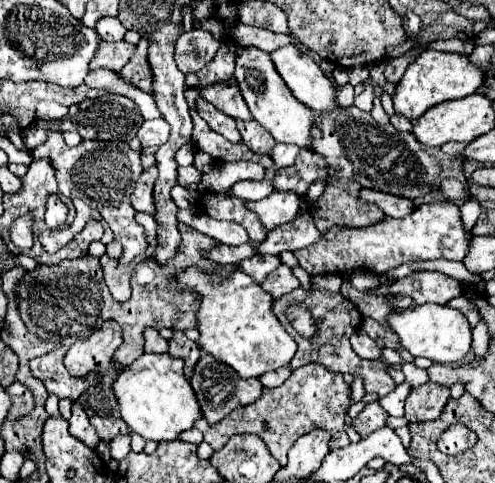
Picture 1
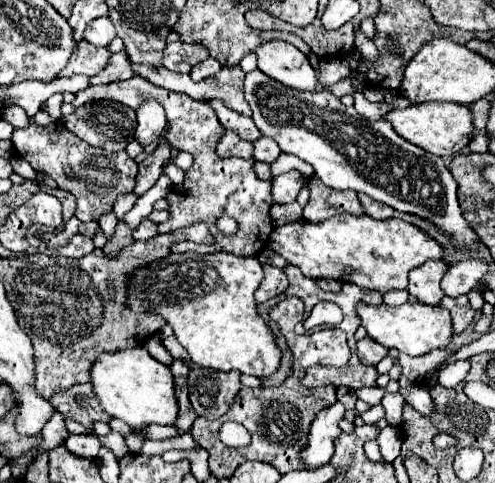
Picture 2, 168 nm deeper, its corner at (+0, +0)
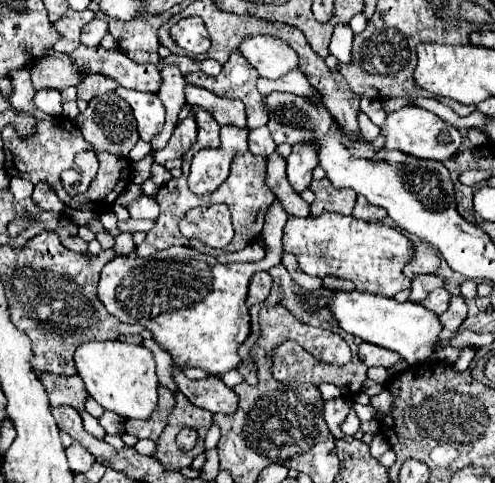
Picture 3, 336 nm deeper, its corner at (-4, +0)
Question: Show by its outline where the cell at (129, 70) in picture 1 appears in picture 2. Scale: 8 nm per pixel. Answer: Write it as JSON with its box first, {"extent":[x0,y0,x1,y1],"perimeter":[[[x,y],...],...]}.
{"extent":[89,51,133,85],"perimeter":[[[125,51],[117,53],[117,55],[111,55],[105,69],[99,71],[97,75],[93,75],[89,79],[91,85],[105,85],[105,83],[113,83],[113,81],[125,81],[133,77],[133,71],[129,67],[129,57]]]}

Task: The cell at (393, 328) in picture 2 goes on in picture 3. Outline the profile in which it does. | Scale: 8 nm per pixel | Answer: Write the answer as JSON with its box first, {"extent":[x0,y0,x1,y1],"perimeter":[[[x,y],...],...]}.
{"extent":[319,291,441,365],"perimeter":[[[337,291],[331,299],[321,299],[319,305],[329,305],[335,313],[341,329],[361,337],[367,343],[391,349],[399,353],[409,365],[419,365],[431,357],[435,343],[439,343],[441,321],[439,315],[431,309],[425,309],[419,303],[397,303],[395,299],[363,293],[363,291]]]}

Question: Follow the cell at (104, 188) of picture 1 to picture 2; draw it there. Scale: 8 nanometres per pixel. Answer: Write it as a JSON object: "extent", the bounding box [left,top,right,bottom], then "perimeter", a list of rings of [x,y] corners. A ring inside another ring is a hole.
{"extent":[11,121,137,221],"perimeter":[[[31,121],[27,127],[13,131],[11,143],[15,147],[15,153],[25,161],[29,161],[33,169],[43,171],[45,175],[57,181],[59,189],[69,191],[75,197],[77,201],[75,217],[81,221],[97,221],[103,213],[113,209],[113,203],[119,195],[129,193],[135,187],[137,163],[125,151],[107,153],[103,149],[91,147],[85,141],[81,141],[75,133],[69,133],[61,123],[49,123],[45,127],[39,127]],[[65,165],[73,167],[79,179],[69,181],[63,175]]]}

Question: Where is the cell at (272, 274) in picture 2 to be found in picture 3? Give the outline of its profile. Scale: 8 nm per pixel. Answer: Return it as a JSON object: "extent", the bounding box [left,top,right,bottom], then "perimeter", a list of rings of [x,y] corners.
{"extent":[247,271,273,305],"perimeter":[[[259,271],[253,275],[251,285],[249,285],[249,295],[247,295],[247,303],[255,305],[255,303],[263,303],[273,287],[273,279],[269,279],[267,271]]]}

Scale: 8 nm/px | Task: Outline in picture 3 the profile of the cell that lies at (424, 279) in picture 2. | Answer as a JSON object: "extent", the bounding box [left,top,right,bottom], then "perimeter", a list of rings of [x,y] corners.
{"extent":[405,243,441,279],"perimeter":[[[417,243],[415,259],[409,265],[405,265],[405,275],[409,279],[413,279],[423,273],[437,273],[439,265],[441,265],[441,259],[439,259],[437,251],[427,243]]]}

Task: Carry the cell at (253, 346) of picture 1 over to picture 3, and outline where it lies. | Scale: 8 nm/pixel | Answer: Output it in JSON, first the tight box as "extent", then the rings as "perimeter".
{"extent":[97,245,273,375],"perimeter":[[[181,245],[181,247],[169,247],[169,249],[159,251],[159,253],[155,253],[155,255],[149,255],[149,257],[117,257],[117,259],[113,259],[111,263],[107,263],[107,265],[103,267],[103,271],[101,271],[101,281],[99,281],[97,291],[99,291],[99,299],[103,301],[103,305],[107,307],[107,311],[109,311],[111,315],[115,315],[119,321],[125,321],[125,323],[141,323],[141,325],[145,325],[147,329],[151,329],[151,331],[153,331],[153,339],[173,355],[173,361],[175,361],[179,367],[191,365],[191,367],[201,367],[203,371],[213,373],[213,375],[215,375],[215,373],[217,373],[217,375],[223,375],[223,373],[227,373],[227,371],[231,371],[231,369],[237,369],[237,367],[241,365],[239,345],[249,337],[249,331],[251,331],[251,315],[249,315],[247,301],[245,301],[245,293],[247,293],[247,289],[249,289],[249,281],[253,279],[253,273],[273,267],[273,263],[269,263],[269,261],[273,261],[273,257],[269,259],[266,253],[265,258],[257,262],[219,263],[213,255],[201,253],[201,251],[193,249],[193,247],[185,247],[185,245]]]}

